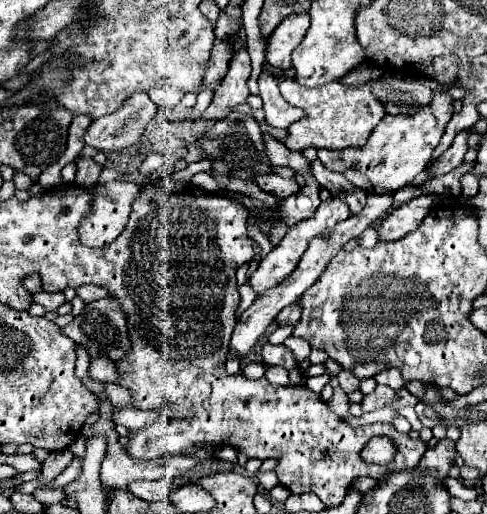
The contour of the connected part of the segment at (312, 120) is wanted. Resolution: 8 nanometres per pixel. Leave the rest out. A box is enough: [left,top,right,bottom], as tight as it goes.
[279,78,387,150]

